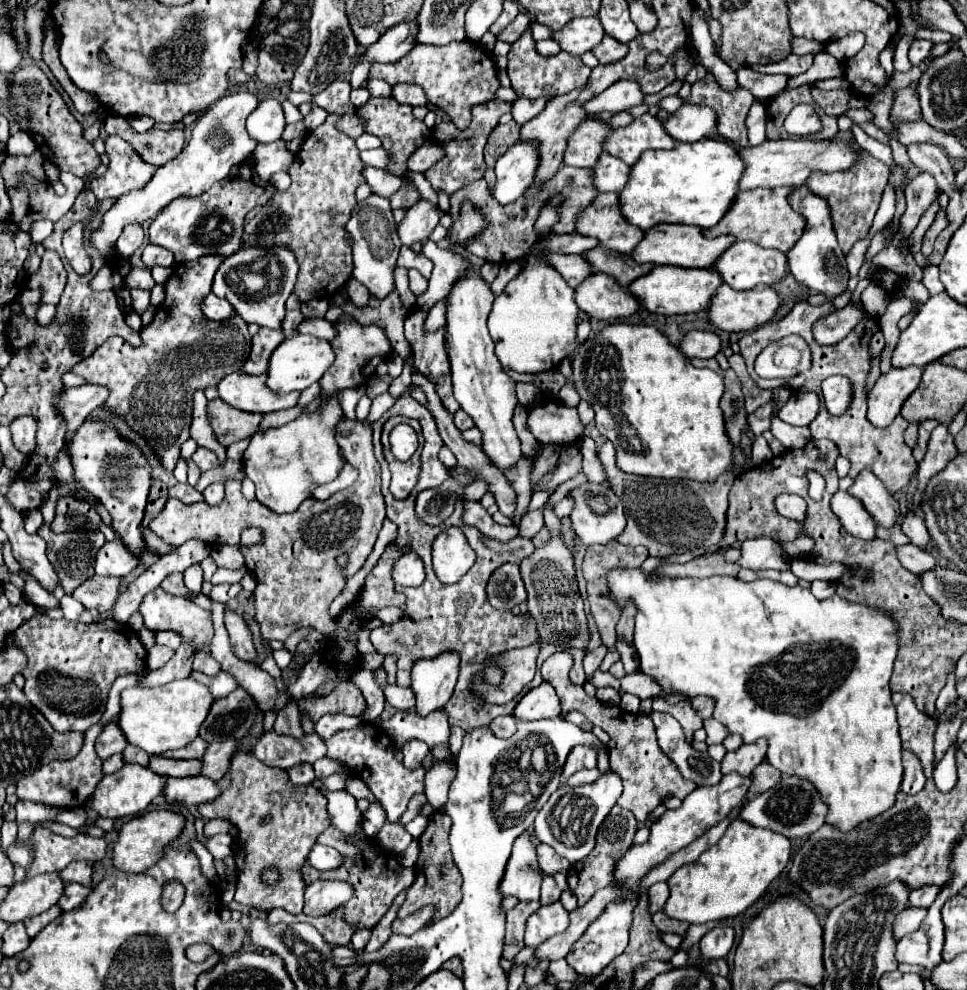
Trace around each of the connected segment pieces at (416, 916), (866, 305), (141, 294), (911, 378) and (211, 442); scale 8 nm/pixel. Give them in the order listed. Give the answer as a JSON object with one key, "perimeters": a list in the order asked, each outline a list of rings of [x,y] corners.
{"perimeters":[[[[431,905],[415,911],[413,915],[409,915],[407,919],[395,919],[393,921],[393,931],[401,933],[401,935],[413,935],[415,931],[419,931],[421,927],[425,927],[435,915],[435,909],[431,909]]],[[[869,285],[863,295],[861,295],[861,301],[863,301],[863,308],[871,316],[881,316],[885,307],[887,307],[887,295],[877,287],[877,285]]],[[[133,289],[133,291],[131,291],[131,299],[133,299],[133,309],[135,309],[135,313],[143,315],[143,311],[149,307],[149,291]]],[[[905,367],[891,369],[887,375],[881,375],[875,387],[869,391],[867,419],[875,427],[889,427],[899,415],[905,399],[919,387],[921,373],[923,369],[919,367]]],[[[197,389],[195,395],[193,395],[193,421],[191,421],[191,433],[189,435],[197,443],[207,443],[207,449],[213,449],[219,455],[221,463],[223,463],[225,461],[223,459],[225,457],[225,447],[221,447],[217,443],[217,439],[211,431],[211,425],[207,421],[207,411],[205,409],[207,409],[207,399],[205,399],[203,391]]]]}

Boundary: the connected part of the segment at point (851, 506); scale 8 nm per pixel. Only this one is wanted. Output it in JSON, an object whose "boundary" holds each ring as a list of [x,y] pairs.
{"boundary":[[[837,491],[831,499],[831,511],[841,521],[843,529],[857,539],[875,539],[875,521],[863,509],[861,501],[851,497],[847,491]]]}

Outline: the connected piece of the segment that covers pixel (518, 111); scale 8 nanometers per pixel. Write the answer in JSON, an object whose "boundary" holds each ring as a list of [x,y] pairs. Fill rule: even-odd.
{"boundary":[[[521,97],[521,99],[517,99],[515,103],[513,103],[513,119],[519,123],[519,125],[523,125],[523,123],[527,123],[529,119],[533,119],[533,117],[537,117],[543,109],[545,109],[545,105],[547,105],[547,97],[539,97],[539,99],[525,99],[525,97]]]}

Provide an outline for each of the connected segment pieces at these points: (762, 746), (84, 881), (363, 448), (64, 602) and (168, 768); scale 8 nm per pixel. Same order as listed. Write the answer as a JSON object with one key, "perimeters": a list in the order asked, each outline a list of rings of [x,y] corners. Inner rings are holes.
{"perimeters":[[[[759,739],[759,741],[749,743],[749,745],[741,745],[737,751],[731,751],[725,755],[725,759],[721,763],[721,771],[725,775],[735,771],[735,773],[747,777],[759,765],[759,761],[765,759],[765,753],[767,753],[765,739]]],[[[75,861],[67,865],[67,869],[59,873],[59,877],[63,877],[63,883],[81,883],[85,887],[91,887],[91,871],[93,871],[93,863]]],[[[343,419],[337,427],[337,443],[341,445],[345,459],[359,471],[359,477],[351,487],[331,495],[327,501],[307,499],[295,513],[277,515],[259,501],[247,501],[241,493],[241,483],[231,481],[225,483],[225,499],[219,505],[211,507],[205,501],[185,505],[177,499],[169,499],[163,511],[149,523],[149,529],[173,547],[179,547],[189,539],[199,539],[209,545],[215,541],[219,545],[239,545],[245,567],[257,579],[255,621],[267,641],[285,641],[299,627],[317,629],[329,639],[341,637],[351,641],[351,633],[341,629],[335,623],[335,617],[329,615],[329,605],[345,587],[345,581],[361,569],[373,551],[385,519],[385,501],[381,495],[381,467],[373,455],[371,429],[363,425],[363,421]],[[247,527],[263,529],[263,543],[253,547],[241,545],[239,537]],[[341,551],[349,553],[345,573],[339,571],[335,563],[335,557]]],[[[68,594],[60,599],[60,608],[63,611],[64,617],[70,621],[78,621],[81,613],[85,610],[81,603]]],[[[151,757],[149,759],[149,767],[153,769],[153,773],[159,775],[167,775],[167,777],[189,777],[189,775],[199,775],[201,771],[201,761],[199,759],[183,759],[183,761],[175,761],[175,759],[165,759],[165,757]]]]}

